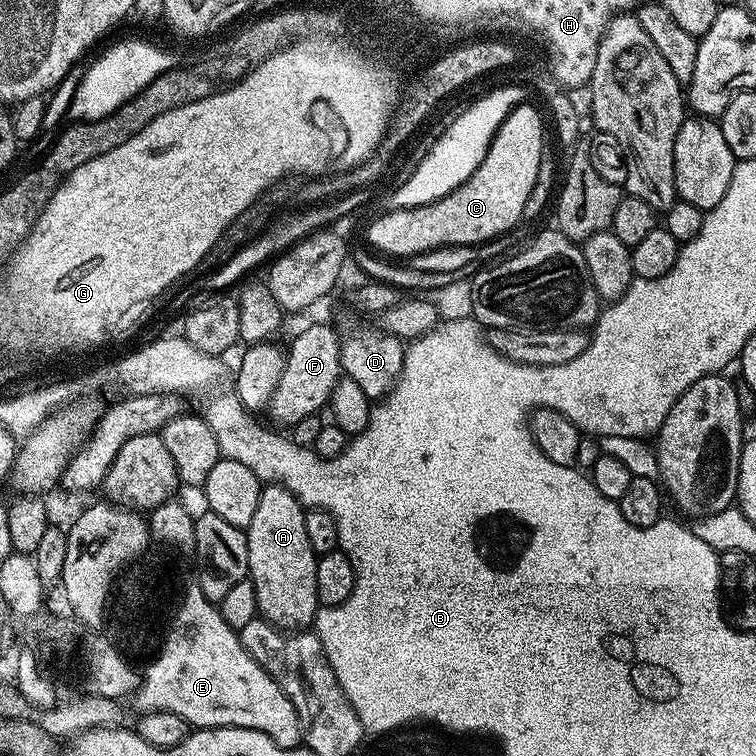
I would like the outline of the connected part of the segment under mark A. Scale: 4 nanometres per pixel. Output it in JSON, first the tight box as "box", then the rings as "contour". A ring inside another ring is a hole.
{"box":[248,484,316,630],"contour":[[[264,484],[258,510],[250,518],[248,533],[248,579],[254,586],[256,610],[269,624],[281,630],[304,630],[315,621],[316,551],[306,538],[304,505],[280,484]]]}

